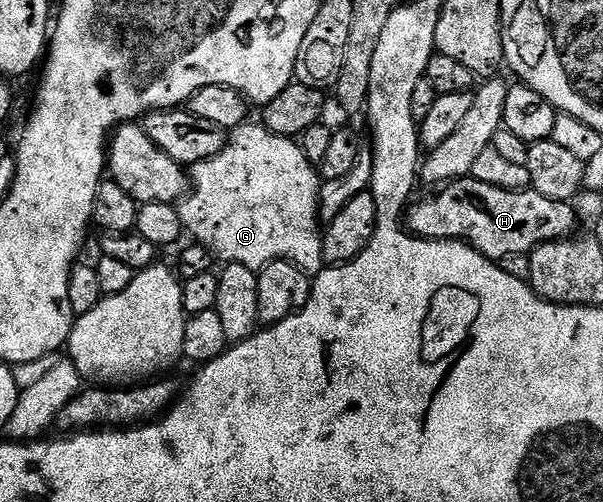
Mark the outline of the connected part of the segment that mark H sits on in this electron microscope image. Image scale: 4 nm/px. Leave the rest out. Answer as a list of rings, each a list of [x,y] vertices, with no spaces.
[[[466,177],[454,179],[438,191],[441,192],[434,199],[417,199],[408,208],[408,230],[419,239],[462,240],[494,261],[511,253],[529,255],[539,244],[564,239],[578,230],[572,202],[551,201],[551,197],[543,197],[532,189],[508,191]]]

